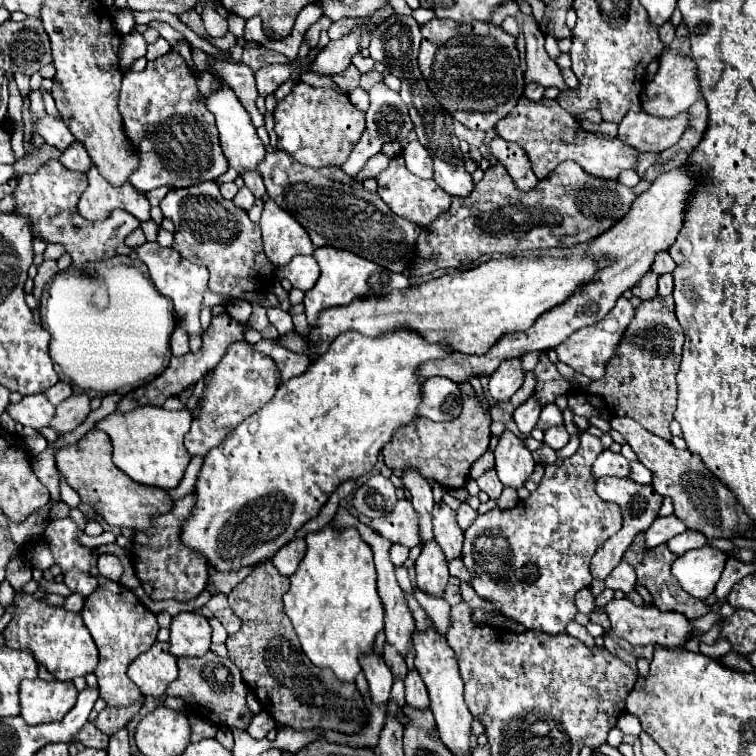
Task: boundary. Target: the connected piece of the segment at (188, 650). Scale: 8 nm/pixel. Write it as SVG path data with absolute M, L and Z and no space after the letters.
M180 612L170 626L170 652L180 656L204 656L210 650L212 628L208 618L196 612Z

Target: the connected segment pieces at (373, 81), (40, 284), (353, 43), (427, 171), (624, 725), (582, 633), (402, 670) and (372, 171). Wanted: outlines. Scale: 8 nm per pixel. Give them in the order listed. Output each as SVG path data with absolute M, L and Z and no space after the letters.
M376 70L366 72L366 74L362 74L362 78L360 78L360 88L362 88L364 92L370 92L370 88L376 86L376 84L380 84L382 80L384 80L384 76L382 76L380 72L376 72Z
M44 260L44 262L38 266L38 274L36 274L36 278L34 278L34 290L32 290L32 294L34 294L36 298L42 296L44 284L46 284L48 280L52 280L52 276L56 276L56 272L58 272L56 260Z
M354 30L350 36L344 36L340 40L330 40L328 46L310 64L310 70L324 76L334 76L344 72L350 66L352 54L358 52L358 44L360 44L358 30Z
M418 140L410 142L404 148L404 160L406 160L406 168L416 174L418 178L432 178L434 168L432 168L432 158L426 152L424 146L418 144Z
M622 714L620 718L618 718L618 724L616 724L616 728L620 728L624 734L634 734L634 736L638 736L640 732L642 732L642 726L640 726L640 720L636 718L636 716L632 716L632 714Z
M570 622L570 624L566 626L566 632L568 632L570 636L574 636L574 638L582 640L586 646L594 648L594 638L592 638L592 636L586 632L586 628L584 628L582 624L578 624L578 622Z
M384 644L384 660L388 664L388 668L394 672L394 678L404 678L408 668L406 668L406 662L402 660L400 654L396 654L394 648L390 648L388 644Z
M378 152L378 154L372 156L372 160L368 160L368 164L364 164L364 168L356 174L356 180L362 182L364 178L374 178L374 176L378 176L386 166L388 166L388 156L382 154L382 152Z

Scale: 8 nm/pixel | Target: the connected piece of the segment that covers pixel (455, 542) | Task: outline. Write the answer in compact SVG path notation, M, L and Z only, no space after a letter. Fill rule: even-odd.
M436 502L434 508L434 518L432 518L432 526L434 526L434 540L440 544L440 548L446 554L446 560L456 560L462 554L462 540L464 540L464 532L462 528L456 524L456 512L452 508L448 508L444 502Z

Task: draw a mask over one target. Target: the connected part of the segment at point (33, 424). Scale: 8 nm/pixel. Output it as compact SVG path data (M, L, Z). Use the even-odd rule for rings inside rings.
M32 394L24 396L18 404L8 404L6 412L10 414L12 420L20 422L22 426L40 430L48 426L48 422L54 416L54 406L48 402L44 394Z

